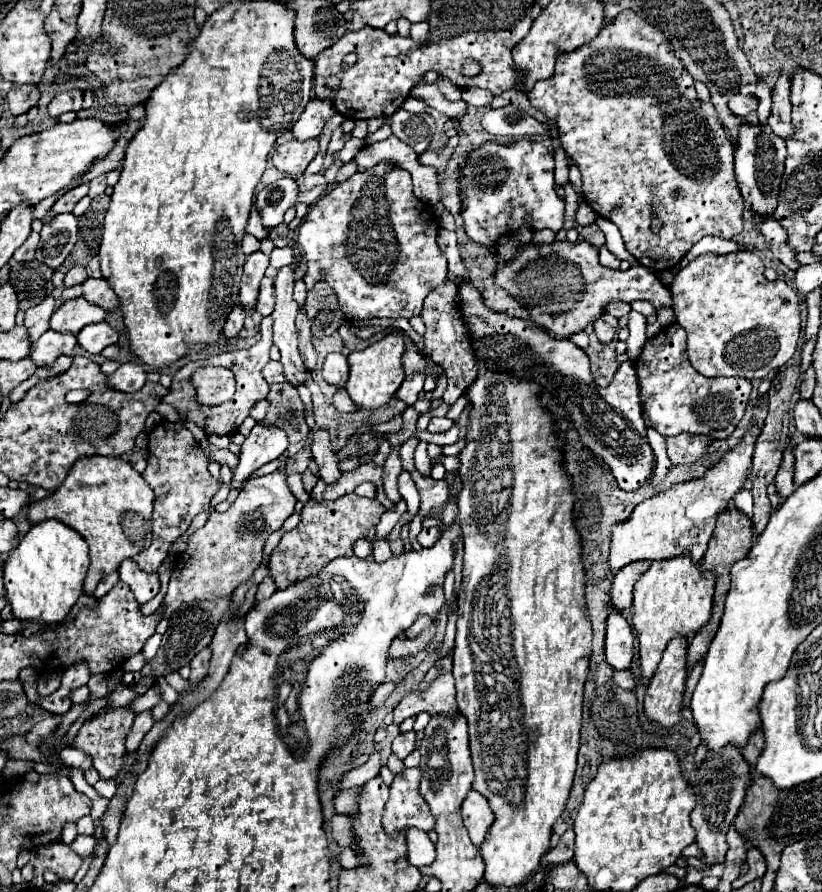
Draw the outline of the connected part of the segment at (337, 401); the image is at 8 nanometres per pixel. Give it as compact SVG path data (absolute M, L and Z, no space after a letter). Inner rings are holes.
M336 391L332 405L334 405L340 413L356 413L356 411L358 411L356 403L350 399L350 395L348 395L346 391Z

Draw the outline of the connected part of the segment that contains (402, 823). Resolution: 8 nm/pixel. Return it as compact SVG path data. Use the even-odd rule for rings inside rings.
M404 769L404 773L394 777L390 787L390 799L382 817L384 831L390 837L396 837L410 827L432 831L434 823L428 803L420 795L420 769Z

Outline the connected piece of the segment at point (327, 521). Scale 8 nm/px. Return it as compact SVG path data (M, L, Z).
M356 493L344 495L332 503L316 503L310 499L302 509L302 521L296 529L284 533L280 545L270 555L270 575L276 581L276 587L288 587L288 583L296 583L306 579L308 575L318 575L326 563L336 557L352 555L352 543L380 521L386 509L378 499L358 497Z

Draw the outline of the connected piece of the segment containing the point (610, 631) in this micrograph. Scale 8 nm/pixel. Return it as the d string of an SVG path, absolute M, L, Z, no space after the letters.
M616 609L608 615L606 629L606 659L614 669L630 669L634 657L634 635L628 621L616 613Z

